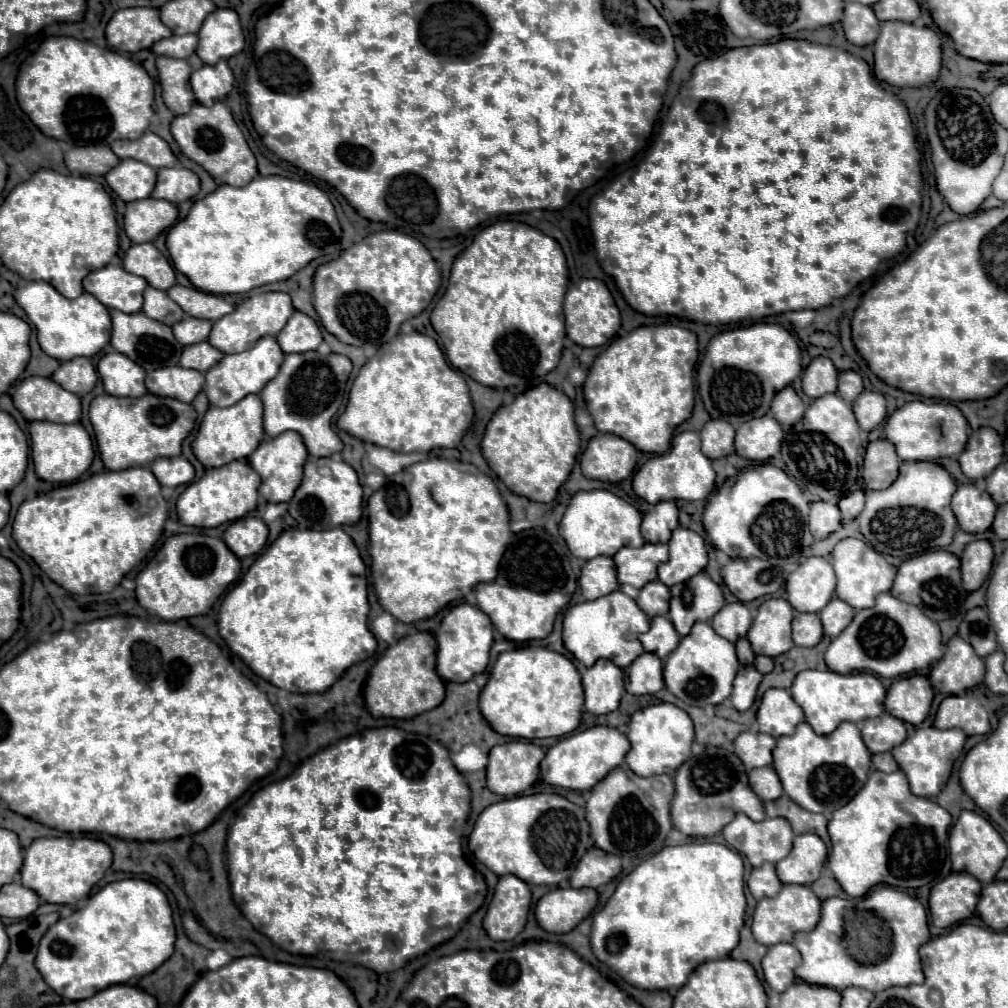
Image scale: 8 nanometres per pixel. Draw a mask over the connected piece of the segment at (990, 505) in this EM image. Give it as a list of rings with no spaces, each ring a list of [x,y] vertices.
[[[968,483],[968,485],[960,485],[952,497],[952,511],[956,515],[956,519],[960,517],[960,527],[968,533],[984,533],[992,521],[994,521],[994,515],[996,515],[996,509],[998,505],[992,501],[992,497],[986,493],[986,491],[980,491],[976,485]]]

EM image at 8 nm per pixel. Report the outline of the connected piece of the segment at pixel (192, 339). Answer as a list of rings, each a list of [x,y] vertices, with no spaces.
[[[184,317],[176,325],[172,325],[174,337],[182,345],[194,345],[200,341],[206,341],[212,329],[212,321],[208,319],[198,319],[198,317]]]

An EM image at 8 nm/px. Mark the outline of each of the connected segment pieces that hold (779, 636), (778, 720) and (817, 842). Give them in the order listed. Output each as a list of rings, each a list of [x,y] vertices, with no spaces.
[[[766,599],[758,607],[758,615],[756,615],[756,619],[748,631],[748,641],[750,641],[756,655],[776,657],[776,655],[786,653],[790,647],[794,647],[792,627],[790,627],[792,615],[794,615],[794,609],[792,609],[792,605],[788,605],[786,599]]]
[[[768,689],[756,713],[756,721],[762,733],[772,737],[792,735],[796,725],[804,721],[802,707],[792,699],[786,689]]]
[[[802,833],[794,839],[792,853],[776,863],[782,883],[812,885],[822,871],[828,847],[816,833]]]

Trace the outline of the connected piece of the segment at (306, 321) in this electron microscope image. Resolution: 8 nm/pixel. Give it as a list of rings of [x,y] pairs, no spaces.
[[[294,311],[284,329],[276,335],[276,341],[284,353],[306,353],[308,349],[318,349],[324,339],[312,317],[302,311]]]

